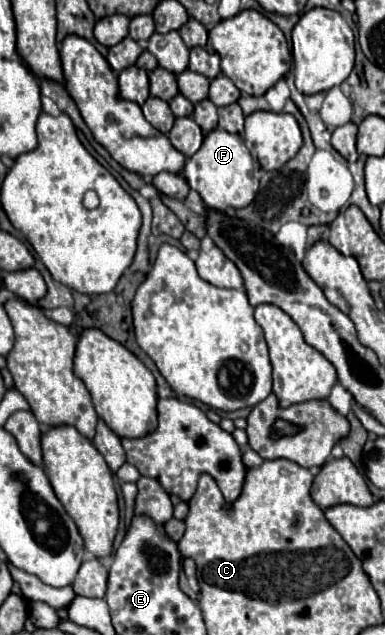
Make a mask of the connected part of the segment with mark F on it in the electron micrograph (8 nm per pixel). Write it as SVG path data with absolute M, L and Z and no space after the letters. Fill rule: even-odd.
M213 129L203 139L203 149L189 157L183 175L193 191L197 191L207 207L213 209L227 209L227 207L247 207L257 196L259 180L254 178L255 160L239 135L227 133L223 129Z

